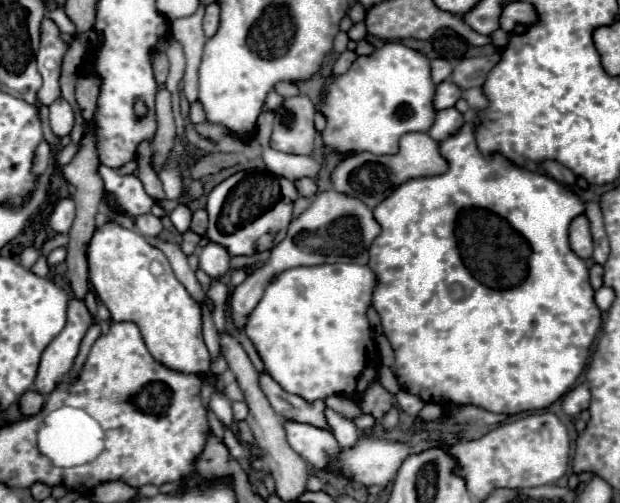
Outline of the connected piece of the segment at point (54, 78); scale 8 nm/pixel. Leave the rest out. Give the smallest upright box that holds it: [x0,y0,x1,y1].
[37,18,67,106]

